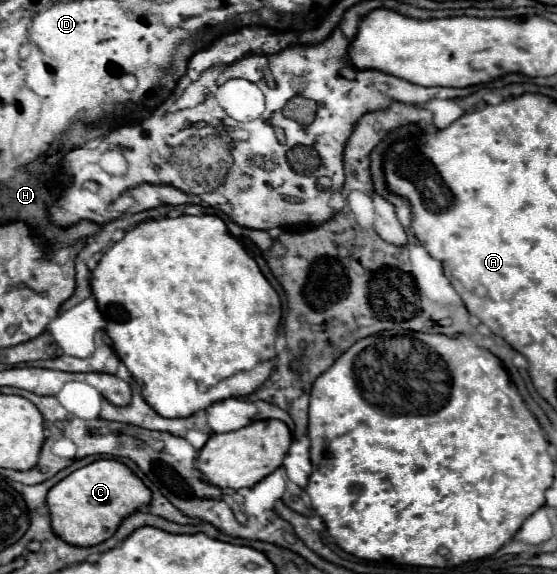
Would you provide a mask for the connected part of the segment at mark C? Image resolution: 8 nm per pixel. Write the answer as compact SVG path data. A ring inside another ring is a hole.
M98 459L82 469L76 469L58 485L54 485L46 503L50 509L52 527L58 537L78 547L92 547L110 539L128 515L150 501L152 491L130 467L116 459Z

